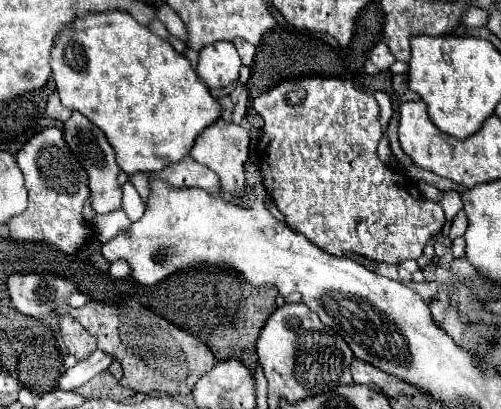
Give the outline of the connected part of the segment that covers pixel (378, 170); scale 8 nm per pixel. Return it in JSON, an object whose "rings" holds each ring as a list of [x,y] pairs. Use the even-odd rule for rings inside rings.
{"rings":[[[337,76],[287,80],[257,96],[253,108],[263,118],[257,152],[265,176],[265,190],[285,216],[285,224],[307,236],[321,250],[333,256],[361,254],[377,262],[397,264],[405,258],[419,258],[429,238],[441,232],[445,222],[443,208],[433,200],[425,200],[417,185],[379,160],[379,104],[349,80]]]}

